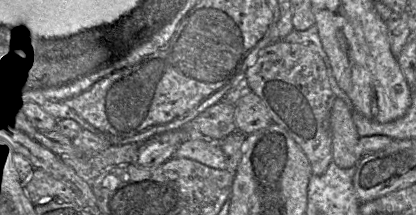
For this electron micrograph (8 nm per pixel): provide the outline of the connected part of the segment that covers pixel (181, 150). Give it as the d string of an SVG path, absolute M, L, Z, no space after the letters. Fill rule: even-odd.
M193 137L180 144L173 157L195 160L219 170L227 169L221 143L212 139Z

